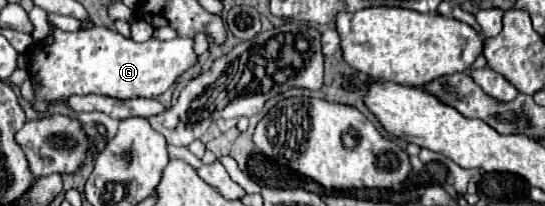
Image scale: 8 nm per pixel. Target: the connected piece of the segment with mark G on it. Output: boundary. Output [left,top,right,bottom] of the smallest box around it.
[30,27,198,111]

